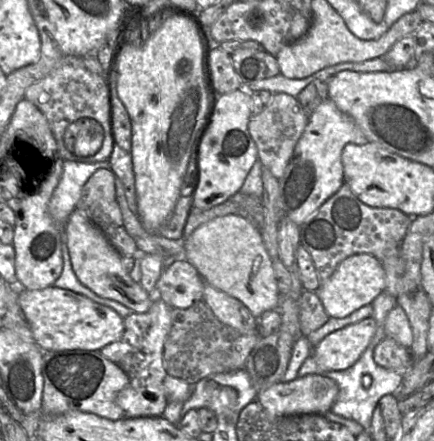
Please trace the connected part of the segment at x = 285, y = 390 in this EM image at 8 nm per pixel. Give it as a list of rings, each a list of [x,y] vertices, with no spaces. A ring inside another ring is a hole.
[[[316,374],[282,380],[260,391],[256,400],[274,414],[320,414],[330,410],[338,395],[338,385]]]

